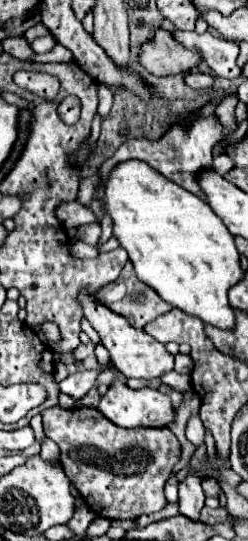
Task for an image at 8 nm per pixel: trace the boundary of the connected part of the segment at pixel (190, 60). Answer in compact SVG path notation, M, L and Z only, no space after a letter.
M166 30L154 32L150 40L146 40L138 50L138 62L154 76L170 76L188 72L202 58L198 52L190 52L174 42L172 34Z

